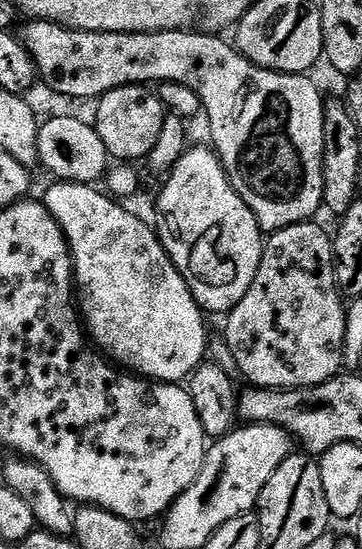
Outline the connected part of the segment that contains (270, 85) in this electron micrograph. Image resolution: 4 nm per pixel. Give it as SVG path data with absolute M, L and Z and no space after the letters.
M36 19L28 22L29 26L25 30L22 28L19 38L25 45L27 51L34 59L34 67L37 68L37 76L52 91L59 91L61 95L71 95L78 98L102 97L107 91L118 89L124 85L143 85L150 83L160 83L162 81L174 81L180 85L192 85L201 96L201 108L207 114L209 113L209 133L213 136L211 142L212 148L220 159L221 165L225 168L226 175L229 176L229 182L235 187L237 194L251 207L255 219L261 224L262 230L272 231L291 227L300 221L308 221L316 218L317 212L323 209L323 119L325 118L325 101L319 91L315 89L314 84L308 81L305 75L299 73L276 73L270 69L261 69L255 63L251 63L240 53L232 44L224 41L224 36L214 35L209 31L186 31L184 29L168 29L158 33L120 33L119 31L79 31L70 29L62 31L54 27L47 21L38 21Z

